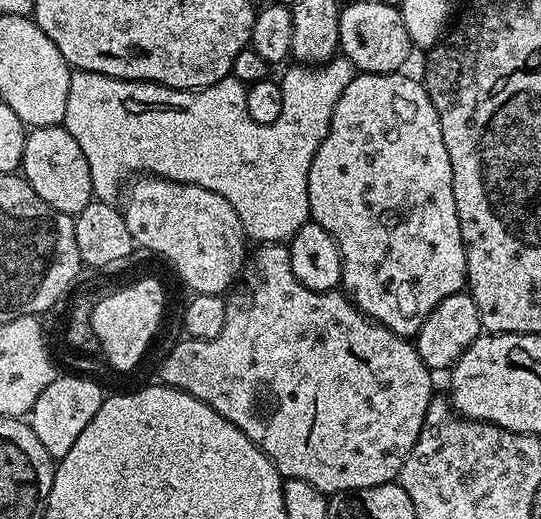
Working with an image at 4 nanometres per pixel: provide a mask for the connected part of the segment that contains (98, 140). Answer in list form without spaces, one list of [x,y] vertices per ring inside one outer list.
[[[343,54],[327,60],[325,64],[292,67],[296,68],[290,69],[285,74],[284,80],[282,79],[284,105],[278,122],[273,124],[259,124],[254,122],[254,118],[250,118],[250,110],[246,110],[247,87],[231,74],[218,82],[214,82],[209,88],[185,90],[183,88],[167,88],[161,84],[149,84],[143,80],[119,80],[113,76],[103,76],[97,72],[73,71],[70,78],[70,90],[66,94],[66,102],[62,106],[62,112],[64,112],[62,126],[70,134],[70,138],[74,138],[74,142],[78,142],[82,154],[86,154],[86,162],[90,165],[93,197],[112,202],[117,199],[115,196],[119,194],[120,187],[122,187],[122,192],[126,182],[131,181],[137,174],[159,176],[161,180],[172,180],[176,184],[202,186],[214,194],[222,194],[222,198],[226,198],[226,202],[230,202],[230,206],[234,206],[234,210],[244,227],[245,237],[249,241],[256,240],[252,242],[259,242],[260,244],[278,244],[291,241],[292,235],[302,225],[309,223],[310,220],[308,215],[310,210],[310,198],[308,197],[310,162],[314,162],[314,154],[318,154],[318,146],[322,146],[322,138],[326,138],[326,134],[330,130],[330,118],[334,114],[334,106],[338,106],[338,98],[342,98],[342,90],[346,86],[350,86],[350,82],[358,75],[357,69],[352,67],[350,61]]]

